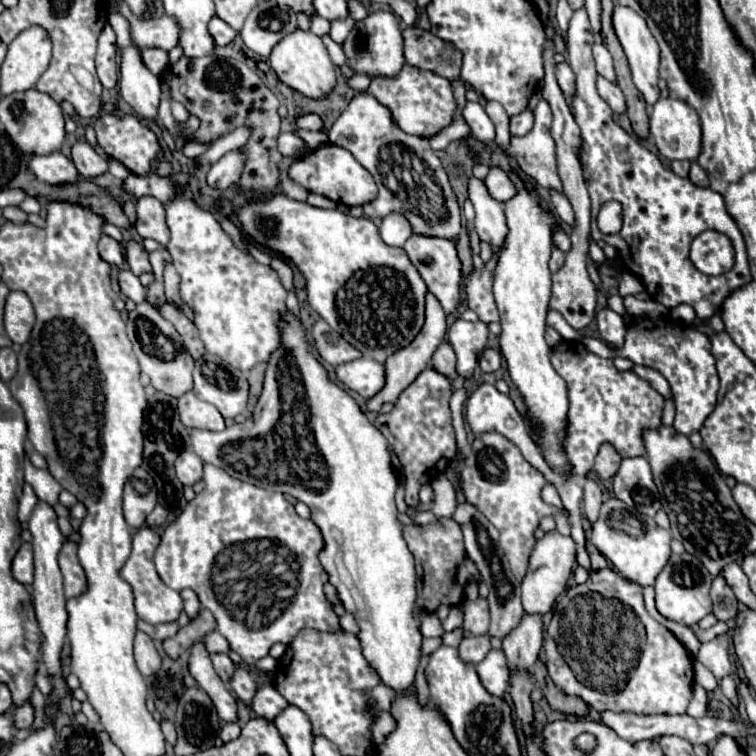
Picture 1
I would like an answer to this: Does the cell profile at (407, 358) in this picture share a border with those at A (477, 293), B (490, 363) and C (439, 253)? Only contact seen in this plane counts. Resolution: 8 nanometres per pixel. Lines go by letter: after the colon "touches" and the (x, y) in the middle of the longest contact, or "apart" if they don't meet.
A: apart
B: apart
C: touches (439, 302)

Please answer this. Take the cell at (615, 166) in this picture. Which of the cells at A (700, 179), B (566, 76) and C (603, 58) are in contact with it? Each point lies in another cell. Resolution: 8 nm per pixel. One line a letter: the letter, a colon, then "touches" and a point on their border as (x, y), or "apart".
A: touches (697, 184)
B: touches (575, 79)
C: touches (594, 60)

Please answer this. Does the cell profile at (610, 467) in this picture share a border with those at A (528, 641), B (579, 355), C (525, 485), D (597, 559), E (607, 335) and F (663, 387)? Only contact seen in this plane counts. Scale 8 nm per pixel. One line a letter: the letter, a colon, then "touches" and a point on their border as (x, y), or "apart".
A: apart
B: touches (598, 451)
C: apart
D: apart
E: apart
F: apart

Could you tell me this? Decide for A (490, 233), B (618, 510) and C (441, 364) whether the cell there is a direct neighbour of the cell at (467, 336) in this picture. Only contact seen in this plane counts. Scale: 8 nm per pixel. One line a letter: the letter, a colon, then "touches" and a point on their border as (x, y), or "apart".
A: apart
B: apart
C: touches (454, 354)

